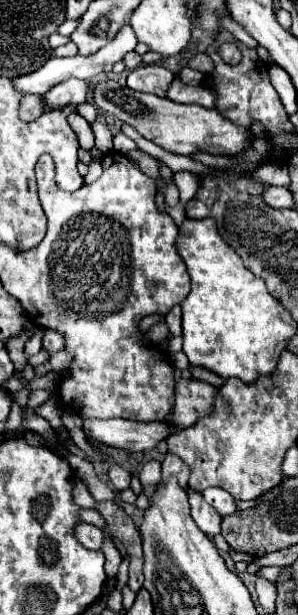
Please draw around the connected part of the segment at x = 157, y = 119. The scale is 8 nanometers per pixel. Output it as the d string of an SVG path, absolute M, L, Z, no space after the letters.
M115 79L99 81L93 89L93 99L95 99L95 105L107 115L113 115L121 119L123 123L129 123L145 139L157 143L165 151L179 153L179 155L191 155L191 153L205 151L211 155L235 157L237 153L245 149L245 143L251 141L253 137L249 129L243 129L235 125L233 121L225 119L217 109L207 109L201 105L183 105L167 97L137 93L129 87L121 87Z

